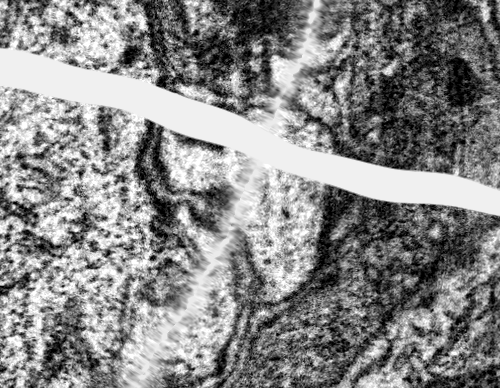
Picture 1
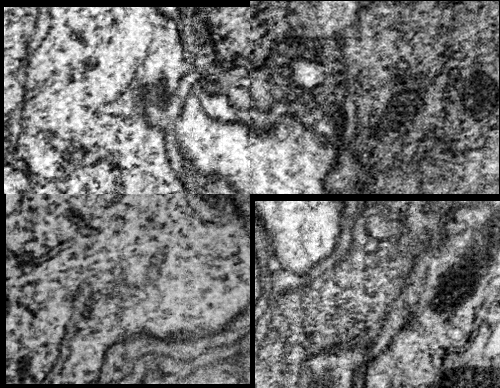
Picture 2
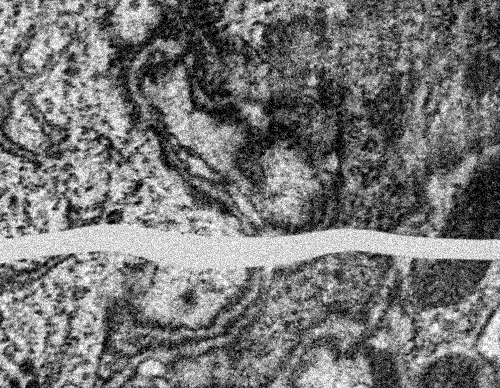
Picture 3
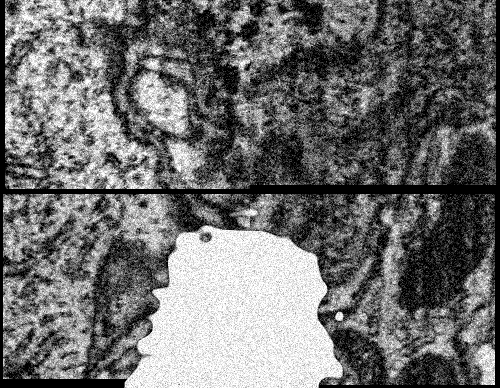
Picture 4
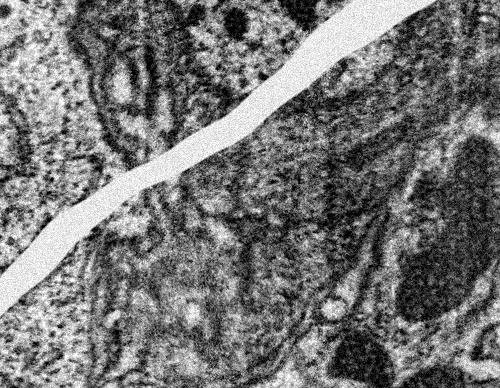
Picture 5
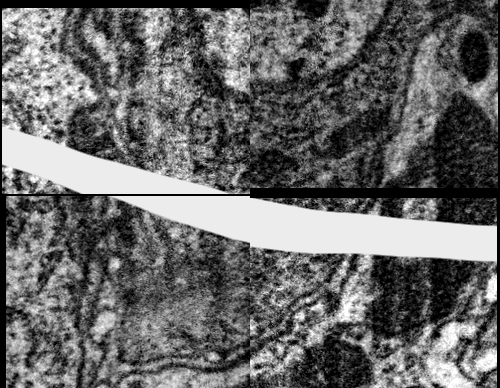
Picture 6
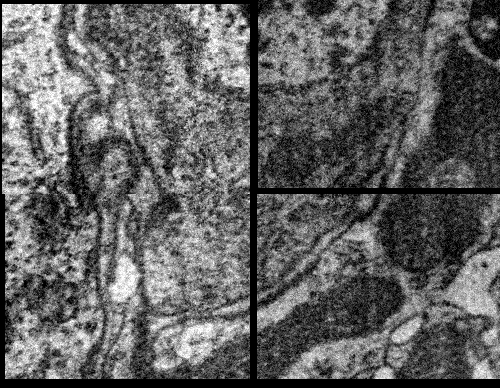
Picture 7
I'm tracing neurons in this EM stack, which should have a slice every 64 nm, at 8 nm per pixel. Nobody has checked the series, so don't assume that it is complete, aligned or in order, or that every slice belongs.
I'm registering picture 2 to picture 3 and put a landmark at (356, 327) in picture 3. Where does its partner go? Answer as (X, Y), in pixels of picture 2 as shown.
(356, 332)

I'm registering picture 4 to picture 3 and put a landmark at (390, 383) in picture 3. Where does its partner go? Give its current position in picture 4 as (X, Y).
(378, 380)

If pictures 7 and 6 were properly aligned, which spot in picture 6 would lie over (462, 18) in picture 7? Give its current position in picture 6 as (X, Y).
(444, 43)

